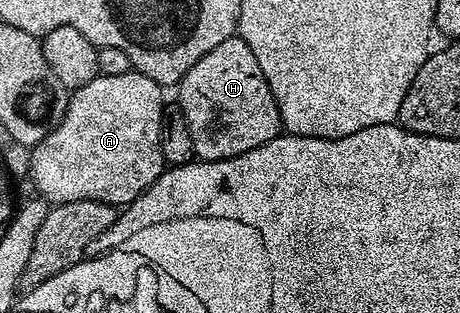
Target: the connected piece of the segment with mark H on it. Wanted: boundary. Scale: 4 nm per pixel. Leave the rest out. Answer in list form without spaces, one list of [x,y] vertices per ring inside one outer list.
[[[235,34],[216,50],[208,50],[177,85],[177,107],[182,109],[192,134],[194,155],[200,160],[227,160],[244,154],[264,142],[272,142],[283,131],[280,110],[272,90],[256,62],[256,54],[248,50],[248,42]]]

